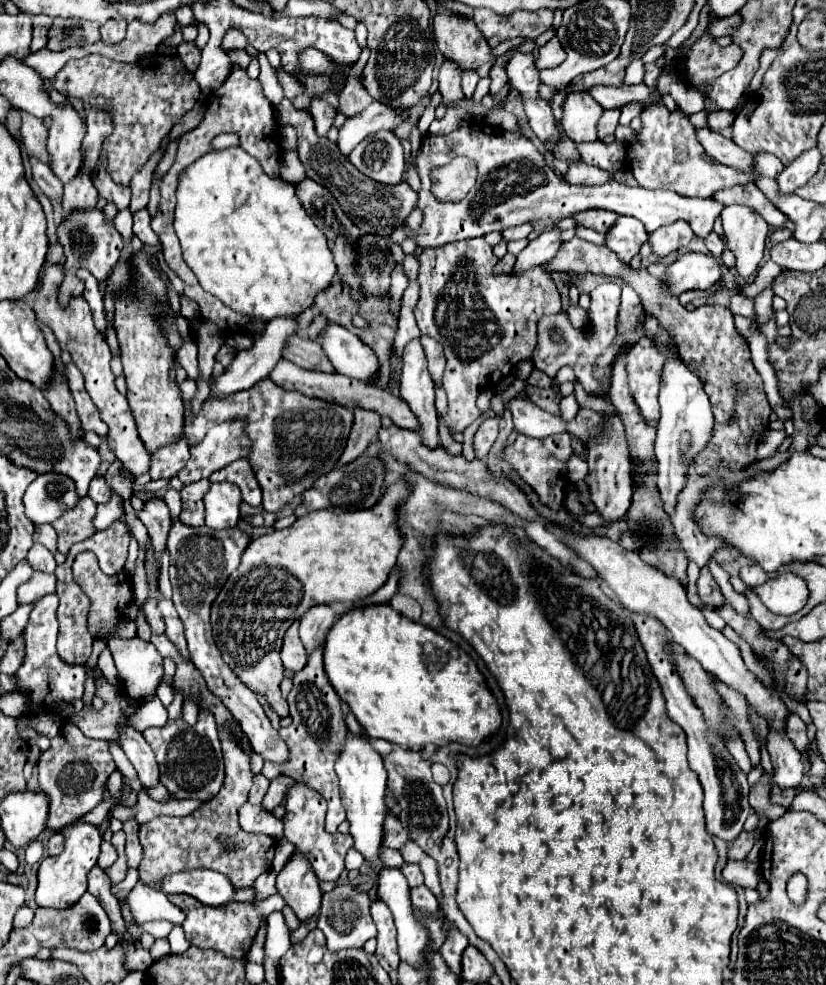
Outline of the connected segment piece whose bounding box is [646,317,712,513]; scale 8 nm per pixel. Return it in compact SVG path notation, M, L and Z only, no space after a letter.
M656 317L646 319L648 337L656 343L658 351L666 357L662 379L660 379L660 421L656 427L656 461L658 461L658 481L656 487L660 491L664 509L668 513L674 513L676 497L686 485L686 471L694 465L694 455L702 451L712 437L712 409L708 395L704 393L702 381L692 373L680 357L672 357L670 351L664 347L666 341L672 341L668 331L664 331Z

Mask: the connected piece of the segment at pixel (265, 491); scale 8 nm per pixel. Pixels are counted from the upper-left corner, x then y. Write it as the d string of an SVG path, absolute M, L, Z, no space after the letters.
M296 391L274 393L272 397L272 405L260 399L260 395L228 395L226 399L208 399L198 417L186 417L184 431L188 445L192 447L200 443L214 425L246 417L246 431L254 443L250 465L262 487L262 505L268 513L278 513L280 507L290 503L294 495L310 489L318 477L336 467L352 427L352 411L336 403L304 397Z

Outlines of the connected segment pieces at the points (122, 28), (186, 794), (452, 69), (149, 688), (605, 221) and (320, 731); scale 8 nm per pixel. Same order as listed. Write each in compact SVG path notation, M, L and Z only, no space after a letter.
M106 21L102 27L100 27L100 35L102 35L102 41L104 43L120 43L126 35L126 23L124 21Z
M202 709L194 727L182 719L176 719L168 721L164 727L148 727L142 735L156 755L160 767L160 783L168 789L170 795L176 799L210 801L220 791L224 783L224 761L210 711Z
M444 61L444 65L440 67L440 75L438 75L438 79L440 79L438 91L446 105L464 99L464 93L460 89L460 77L462 77L462 71L456 67L456 63Z
M116 637L110 639L110 651L128 697L138 703L148 701L156 693L160 677L164 675L162 657L156 647L138 637Z
M588 209L584 213L578 213L572 219L576 219L576 225L580 225L580 227L590 227L598 233L606 233L612 227L612 223L618 219L618 215L608 213L604 209Z
M324 645L316 649L316 653L310 653L308 663L302 671L298 671L292 681L292 691L288 695L288 705L290 705L290 717L292 725L286 729L280 729L282 741L290 749L288 761L276 765L276 763L264 763L264 777L274 779L278 773L280 775L292 775L296 781L304 781L310 789L316 789L320 795L326 797L328 803L328 813L326 813L326 831L336 833L336 827L346 819L344 807L340 803L340 787L338 787L338 777L334 773L334 761L344 745L344 739L348 735L344 715L340 709L340 697L332 689L332 683L328 681L328 675L324 673L324 661L322 661Z

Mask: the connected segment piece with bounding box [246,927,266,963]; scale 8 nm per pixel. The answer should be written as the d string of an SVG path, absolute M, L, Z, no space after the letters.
M262 927L258 933L256 933L256 937L254 937L254 943L252 943L252 947L250 947L250 951L248 951L248 961L254 961L254 963L262 963L262 959L264 959L264 939L266 939L266 927Z

